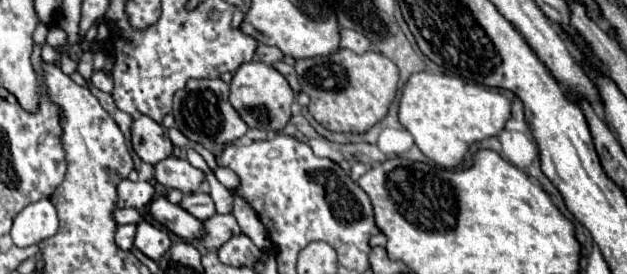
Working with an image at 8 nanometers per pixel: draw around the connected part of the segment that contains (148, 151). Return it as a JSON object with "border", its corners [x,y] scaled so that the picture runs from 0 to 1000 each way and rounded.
{"border":[[[225,420],[209,464],[212,551],[238,602],[247,602],[276,566],[276,522],[266,507],[260,456],[247,449],[241,427]]]}

